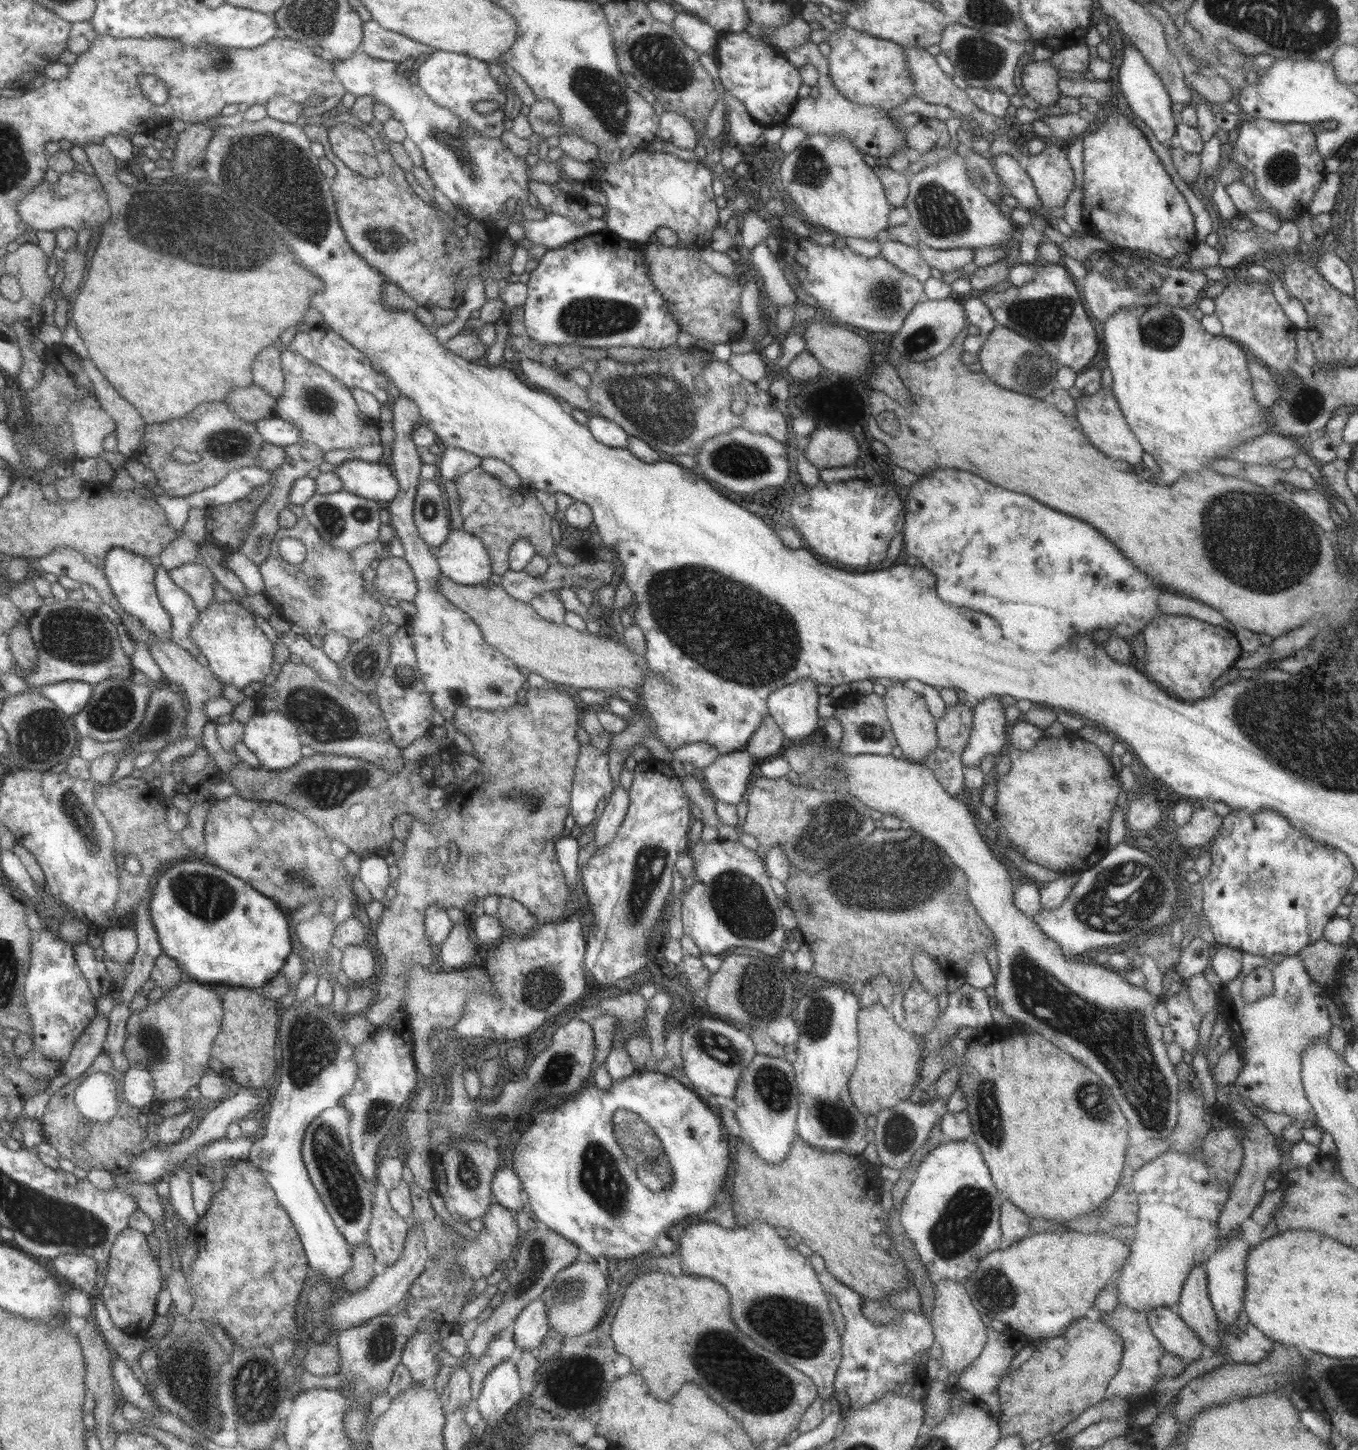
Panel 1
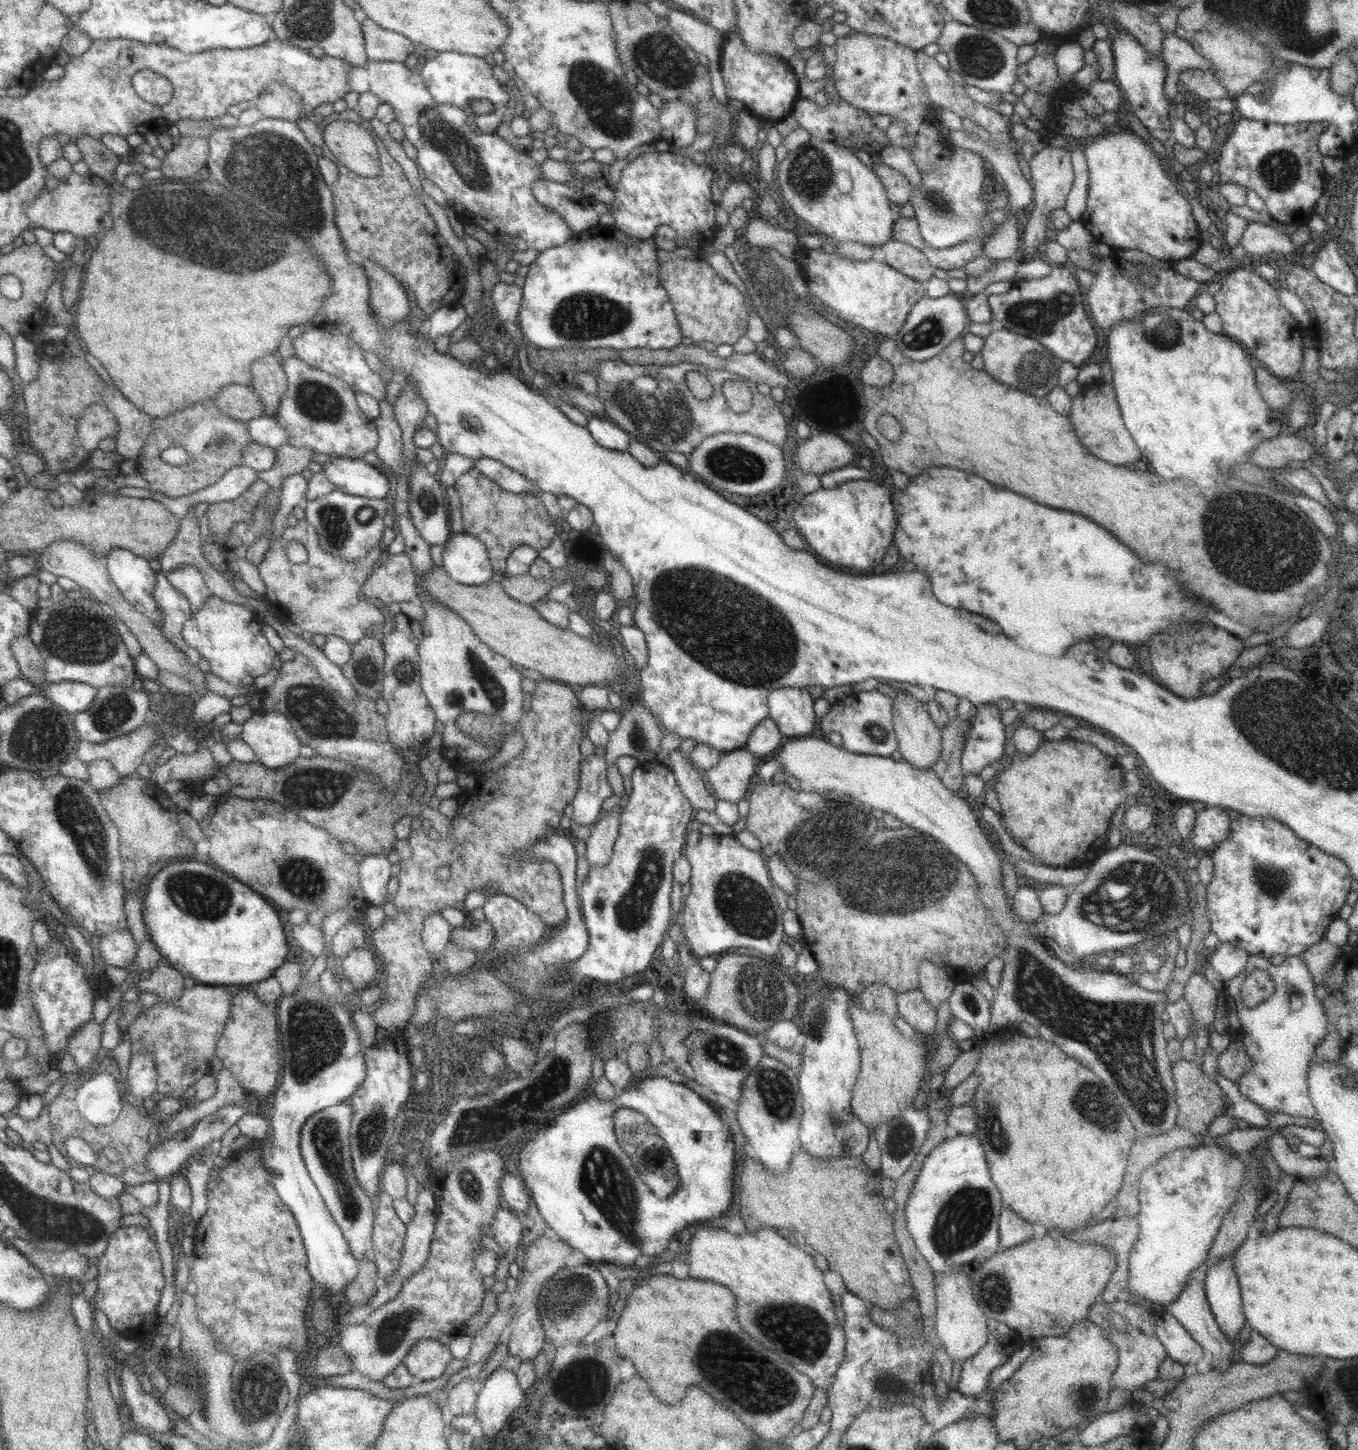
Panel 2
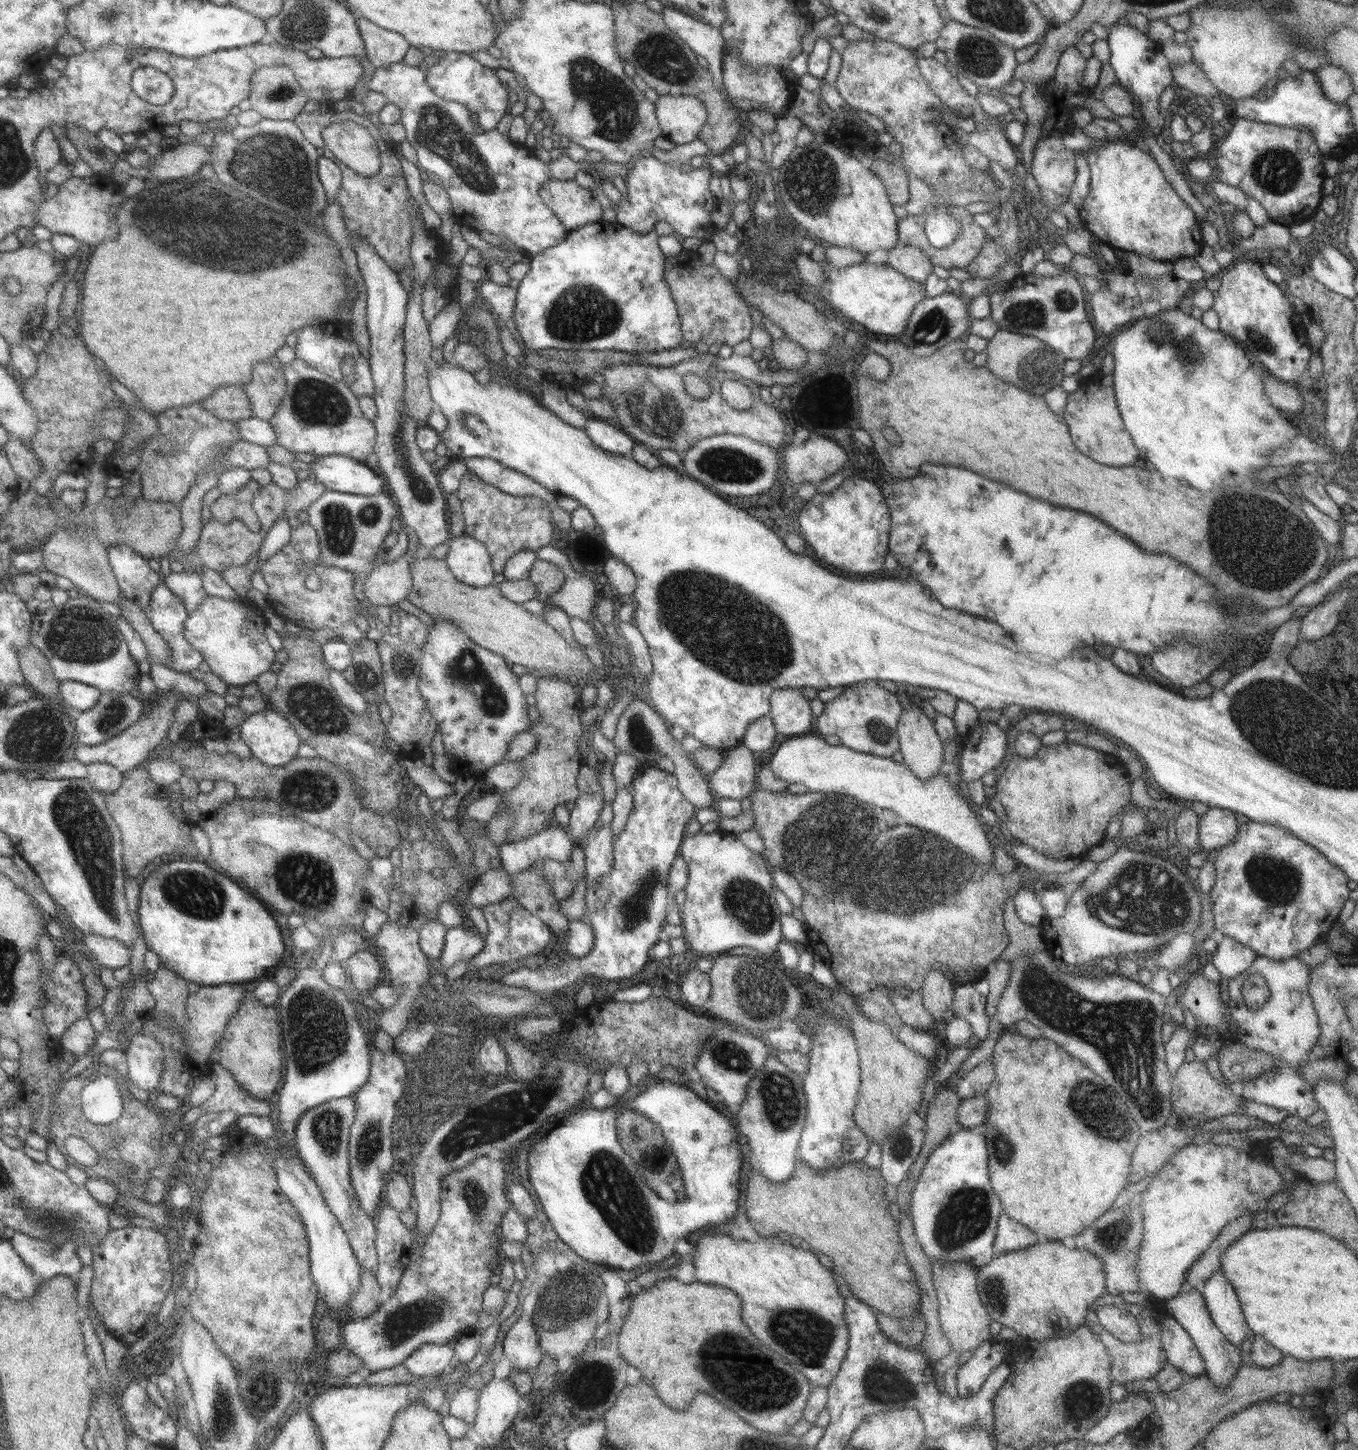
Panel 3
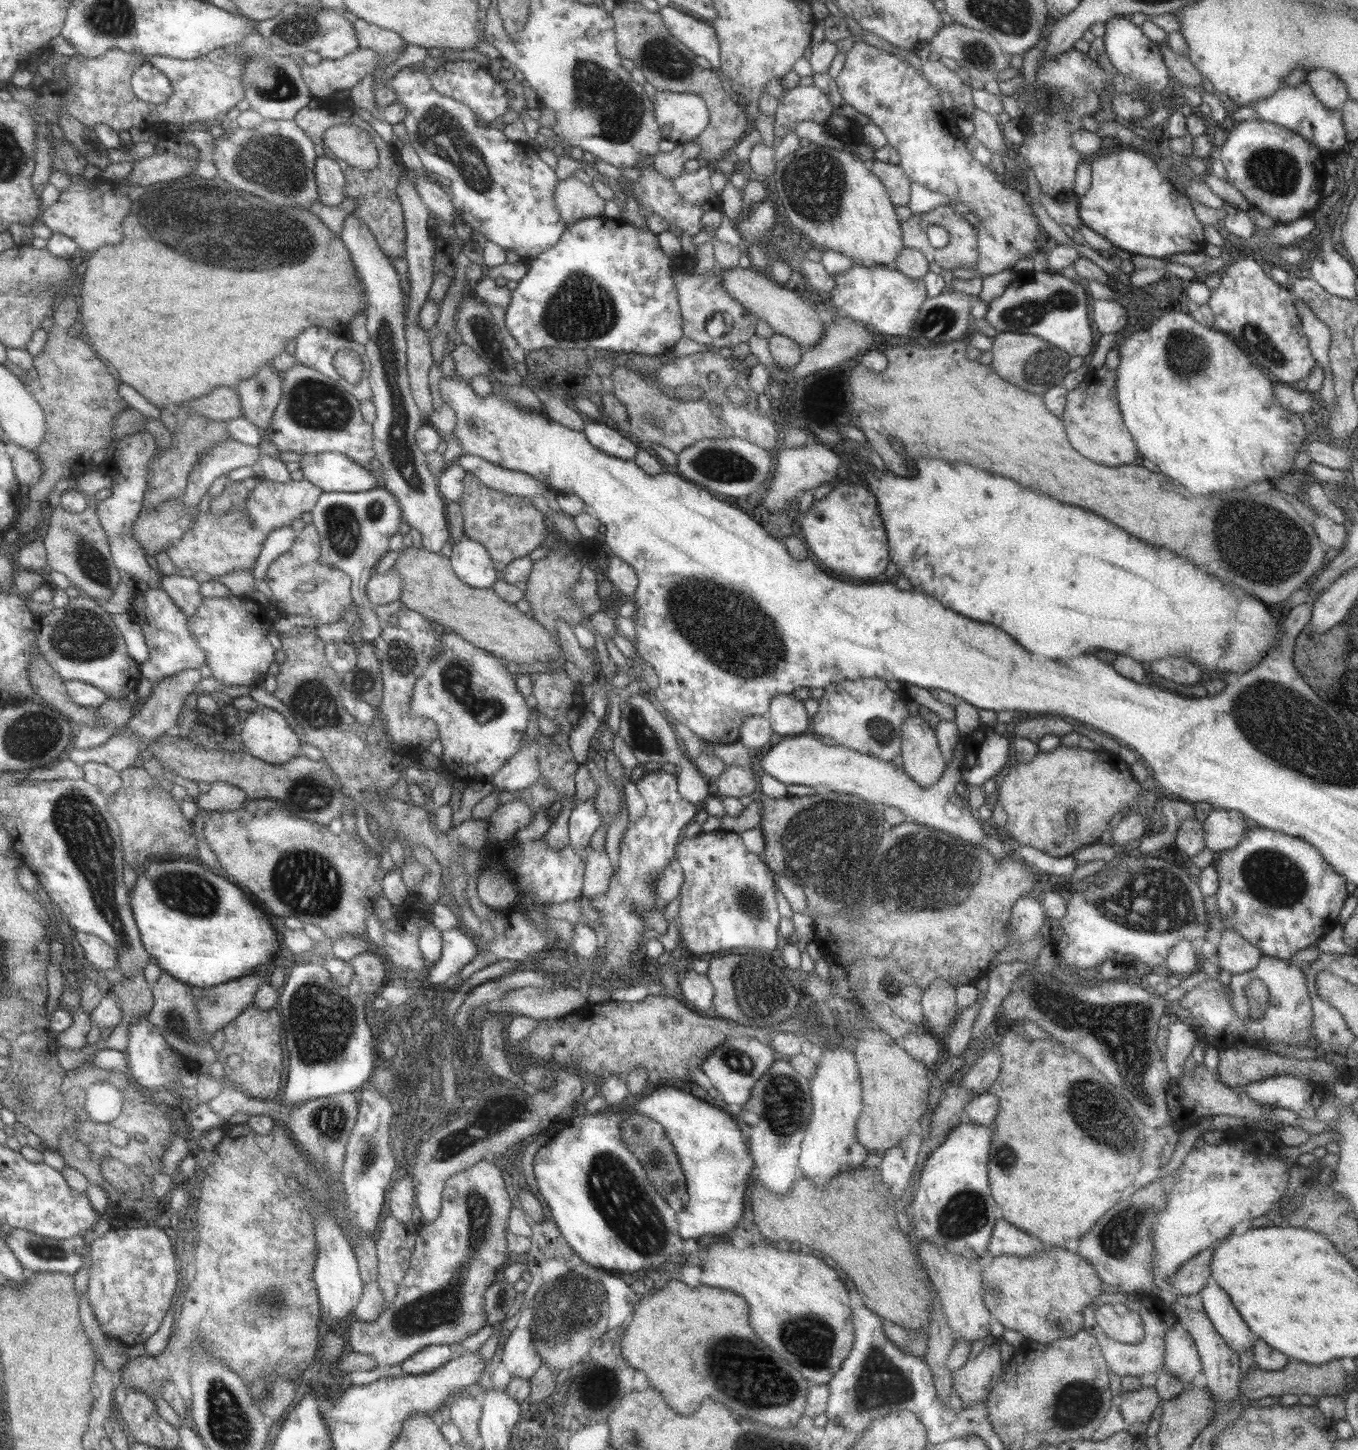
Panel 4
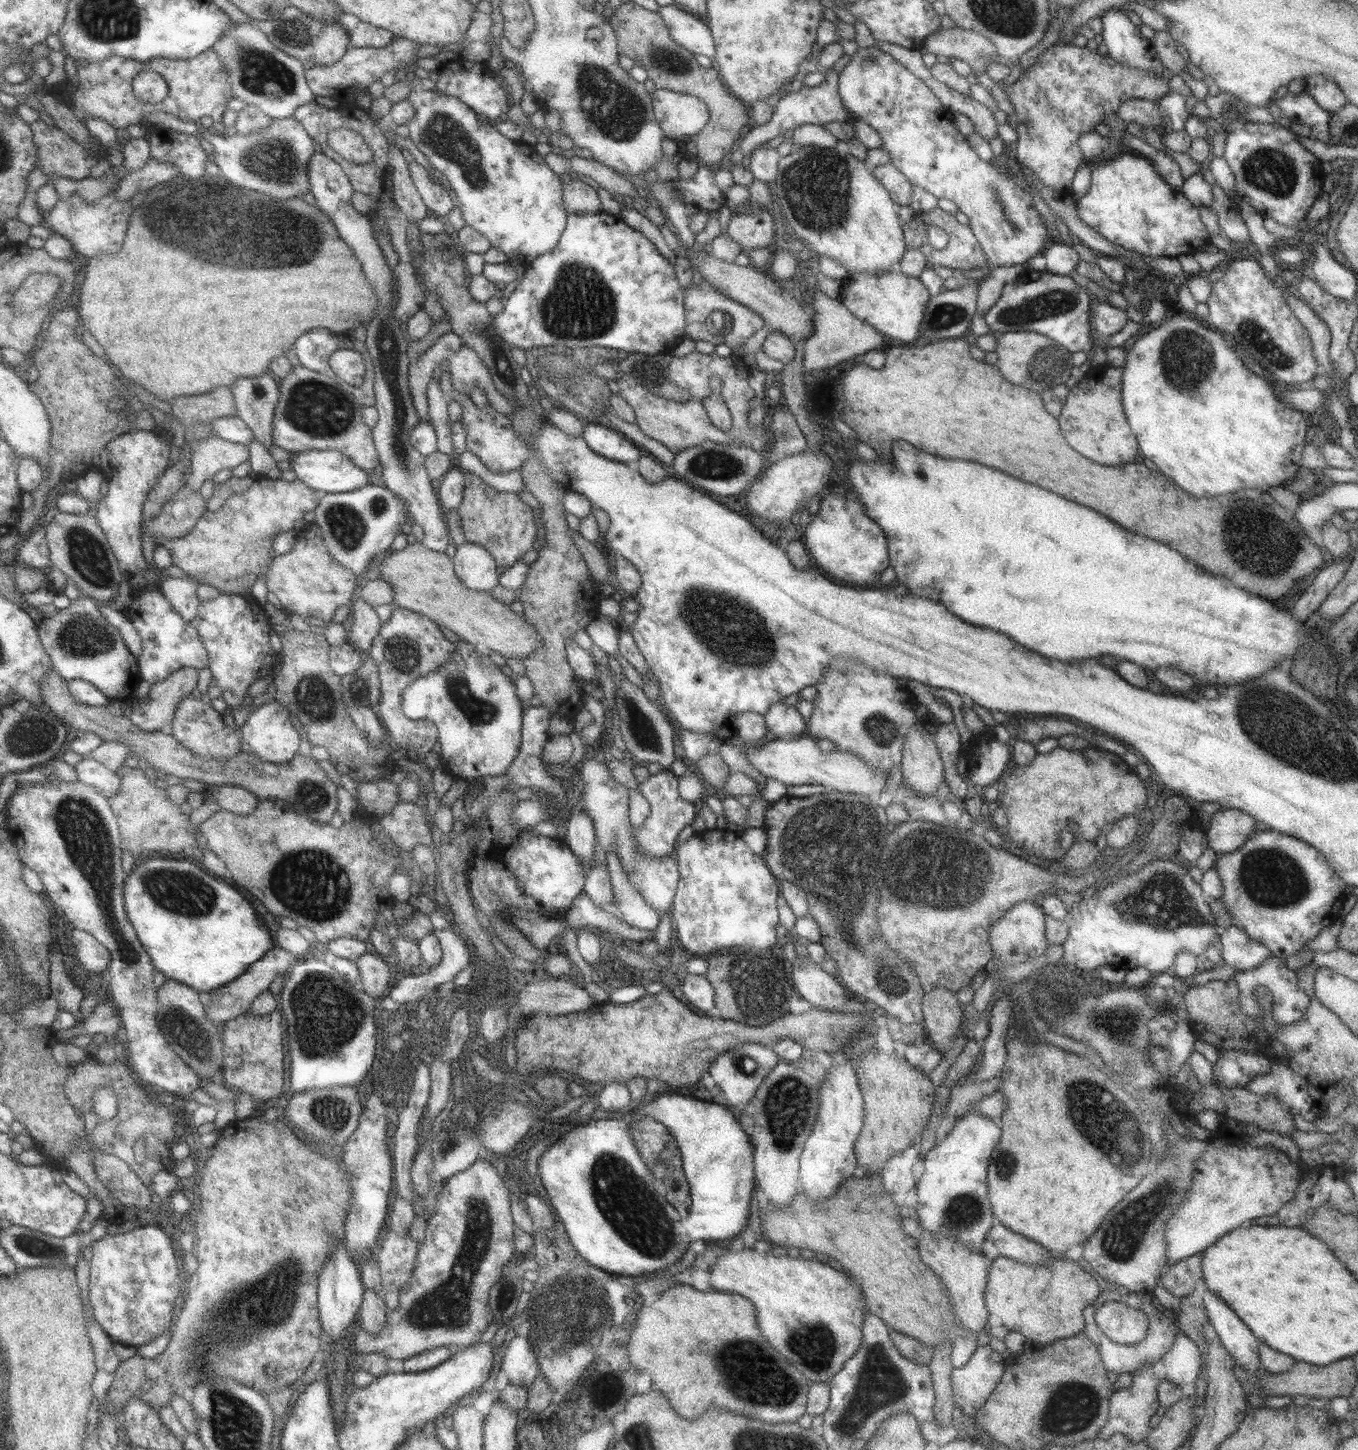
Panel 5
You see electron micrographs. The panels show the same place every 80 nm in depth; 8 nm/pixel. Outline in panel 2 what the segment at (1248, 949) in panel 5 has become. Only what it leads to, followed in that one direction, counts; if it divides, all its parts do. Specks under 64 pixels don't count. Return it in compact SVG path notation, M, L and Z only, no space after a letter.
M1223 941L1208 952L1207 960L1221 980L1227 982L1237 974L1242 974L1249 957L1250 954L1246 950Z

